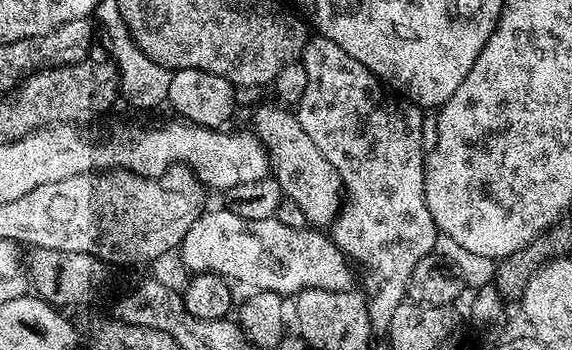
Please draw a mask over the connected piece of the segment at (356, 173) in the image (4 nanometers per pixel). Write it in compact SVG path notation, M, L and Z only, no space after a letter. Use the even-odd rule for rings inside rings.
M318 33L312 34L303 47L301 62L305 73L309 77L309 82L305 85L305 97L301 97L301 101L297 104L299 124L301 129L305 129L305 133L309 133L309 141L313 141L313 145L317 145L321 157L325 157L325 161L329 161L329 165L333 165L333 169L337 169L347 198L345 214L331 224L329 235L352 264L360 263L363 266L363 283L367 286L368 293L371 294L371 299L369 298L371 320L376 328L387 329L390 328L393 321L393 313L397 313L399 306L407 299L407 286L413 277L413 269L417 269L417 261L421 261L426 255L435 251L437 228L433 217L429 213L429 205L425 201L425 193L423 192L423 172L425 170L425 147L423 151L424 112L415 104L408 103L392 94L377 78L374 71L365 69L365 65L361 65L361 61L353 61L353 57L349 57L349 53L345 53L345 49L341 49L341 45L337 45L337 41L329 41L329 37Z

